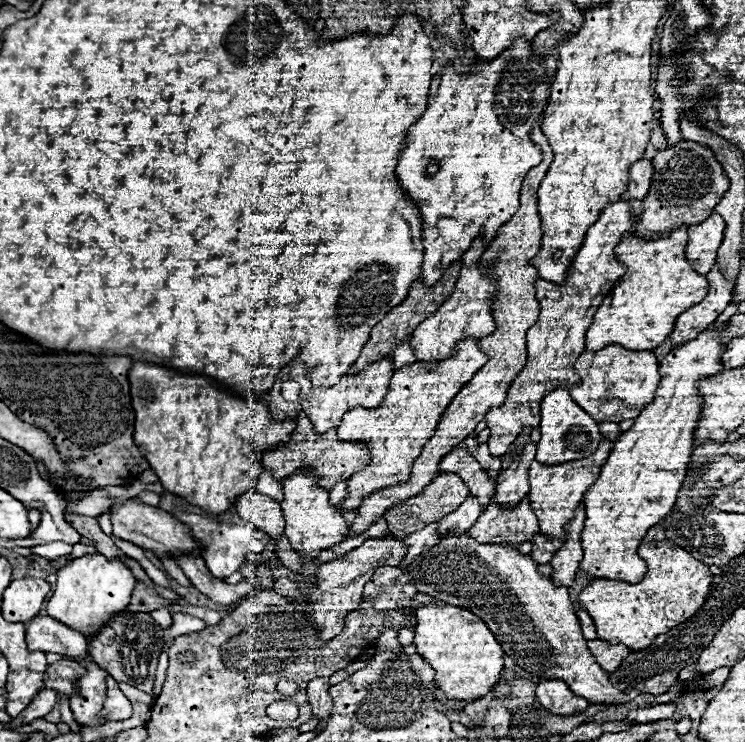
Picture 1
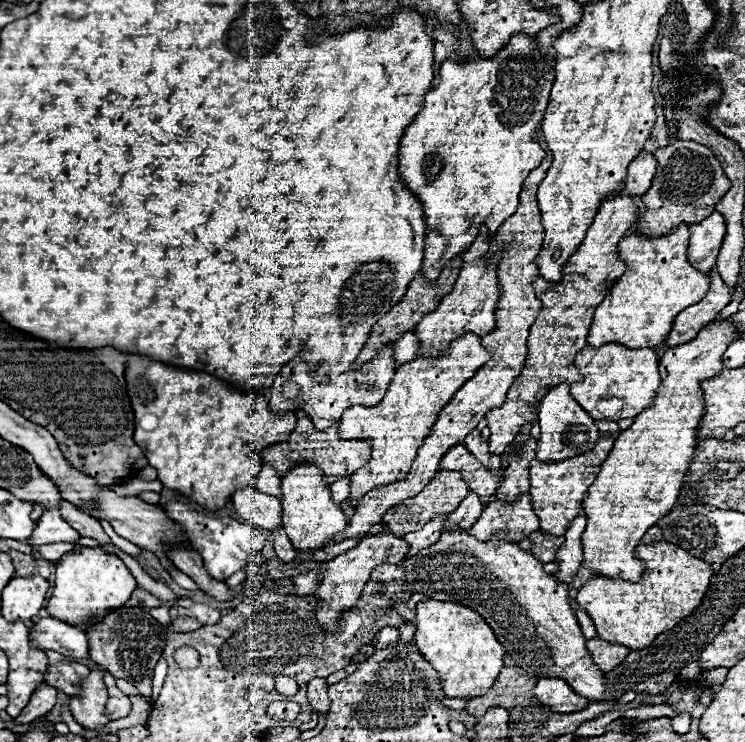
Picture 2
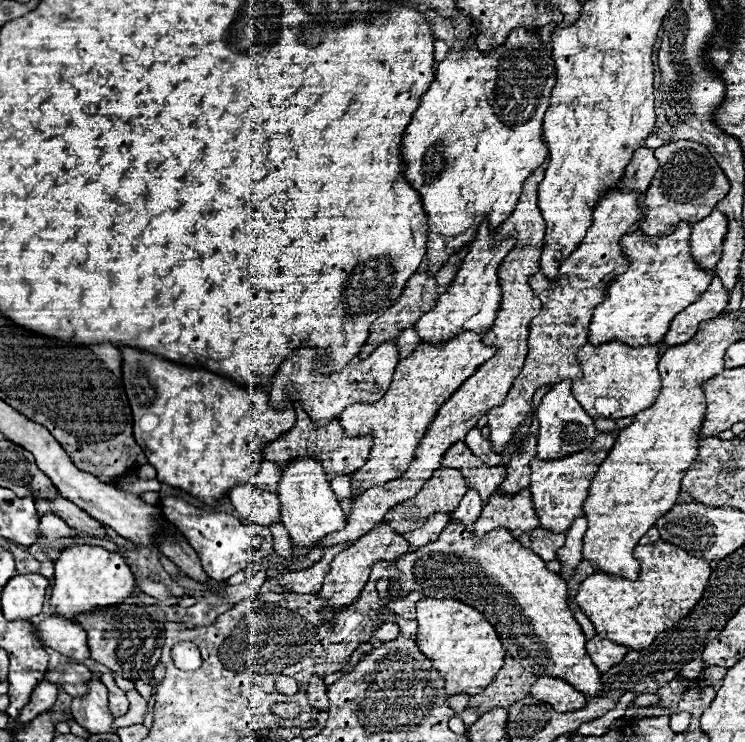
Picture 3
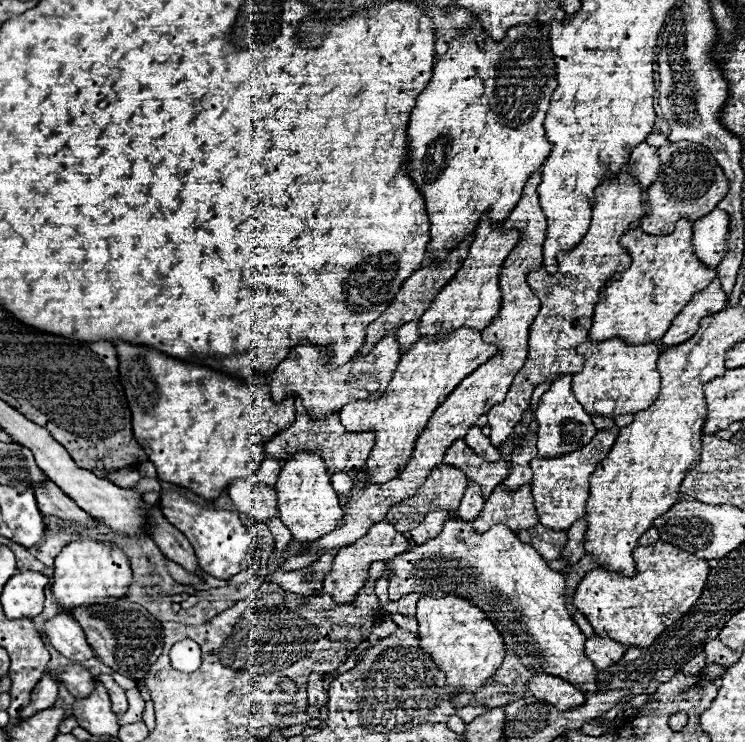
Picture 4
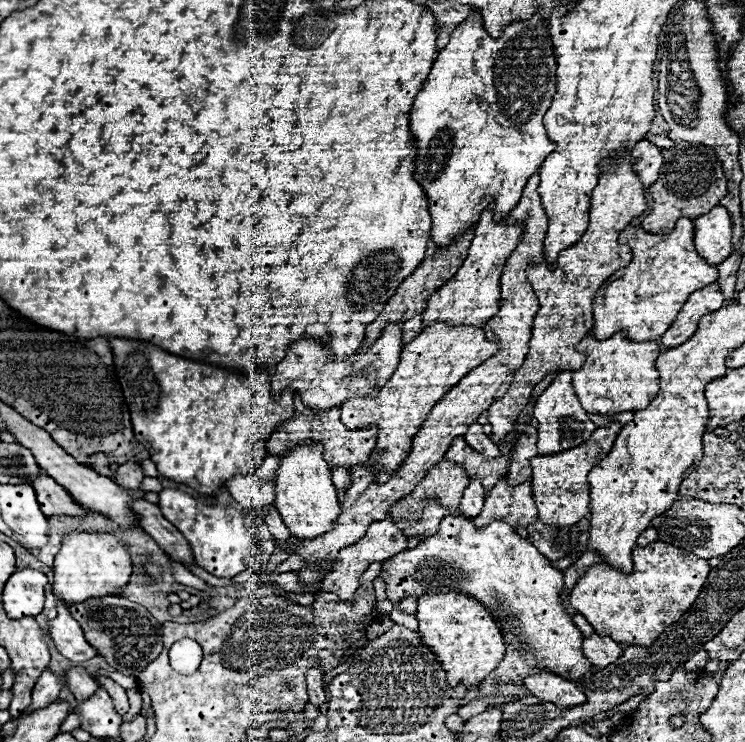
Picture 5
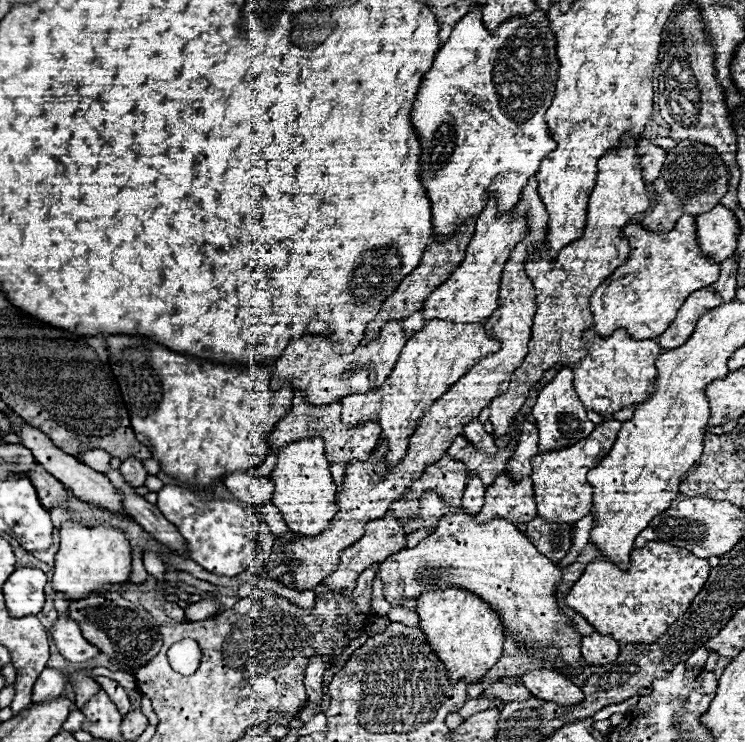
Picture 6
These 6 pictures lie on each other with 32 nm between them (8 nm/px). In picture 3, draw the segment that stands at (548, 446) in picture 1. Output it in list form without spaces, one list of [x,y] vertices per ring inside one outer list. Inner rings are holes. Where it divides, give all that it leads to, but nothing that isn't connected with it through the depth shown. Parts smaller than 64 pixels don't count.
[[[562,380],[552,386],[552,390],[542,398],[536,416],[540,422],[540,436],[538,436],[538,454],[542,460],[556,460],[560,456],[568,456],[572,452],[580,452],[592,444],[598,436],[592,418],[584,412],[584,408],[572,398],[570,394],[570,380]]]

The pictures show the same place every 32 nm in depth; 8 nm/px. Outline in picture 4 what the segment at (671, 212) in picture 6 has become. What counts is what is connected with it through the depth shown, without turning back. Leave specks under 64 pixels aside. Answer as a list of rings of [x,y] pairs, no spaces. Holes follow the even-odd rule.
[[[688,140],[672,142],[668,146],[658,148],[658,156],[660,156],[660,172],[654,184],[646,190],[648,212],[642,218],[640,228],[646,234],[662,236],[670,234],[680,218],[694,222],[710,214],[716,208],[716,204],[726,196],[728,178],[718,166],[714,154],[702,144],[694,144]]]

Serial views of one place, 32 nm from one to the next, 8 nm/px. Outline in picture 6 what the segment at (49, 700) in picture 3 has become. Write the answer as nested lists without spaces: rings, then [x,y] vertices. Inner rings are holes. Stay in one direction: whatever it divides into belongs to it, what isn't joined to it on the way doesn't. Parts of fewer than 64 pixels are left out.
[[[54,668],[42,670],[42,674],[38,676],[38,680],[34,684],[32,704],[40,704],[44,700],[52,700],[52,696],[60,696],[60,692],[66,686],[66,680],[68,678],[60,670],[54,670]]]

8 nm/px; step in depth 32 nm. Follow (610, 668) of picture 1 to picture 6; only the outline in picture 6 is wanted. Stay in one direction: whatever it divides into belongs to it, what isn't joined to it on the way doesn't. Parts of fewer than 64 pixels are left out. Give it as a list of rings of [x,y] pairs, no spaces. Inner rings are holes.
[[[598,632],[582,638],[582,658],[588,664],[604,666],[616,660],[620,654],[620,644],[612,636],[602,636]]]

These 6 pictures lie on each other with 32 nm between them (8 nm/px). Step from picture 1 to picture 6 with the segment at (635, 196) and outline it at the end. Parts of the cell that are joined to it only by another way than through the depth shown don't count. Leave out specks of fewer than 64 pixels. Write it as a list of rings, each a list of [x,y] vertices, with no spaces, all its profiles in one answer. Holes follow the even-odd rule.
[[[642,138],[638,140],[636,154],[640,154],[640,168],[644,168],[644,180],[652,184],[660,174],[660,168],[666,158],[666,150],[660,146],[654,146],[648,138]]]

